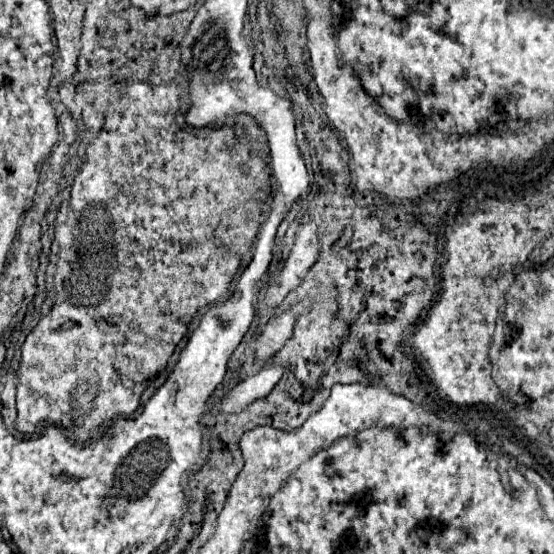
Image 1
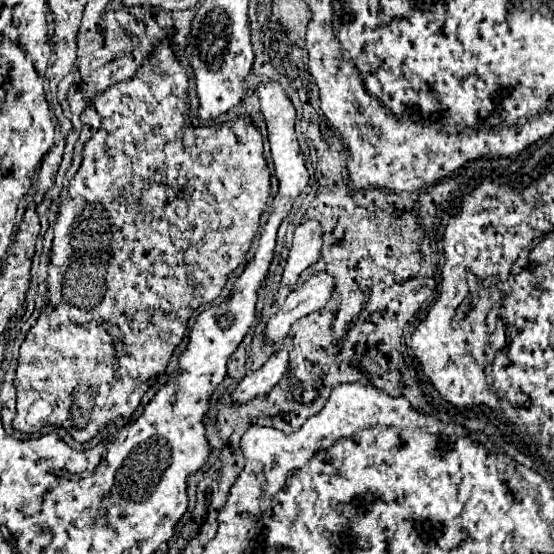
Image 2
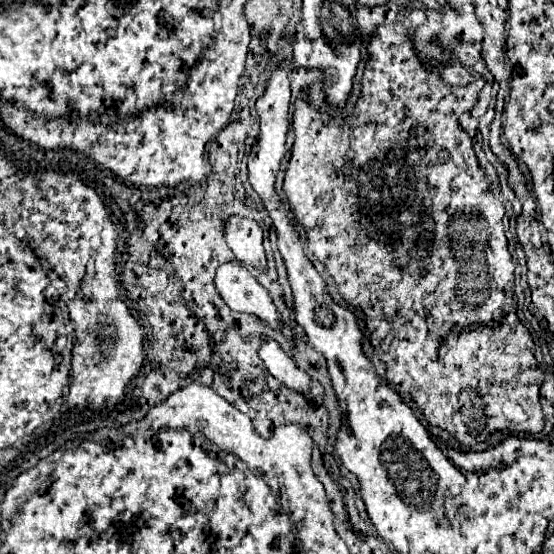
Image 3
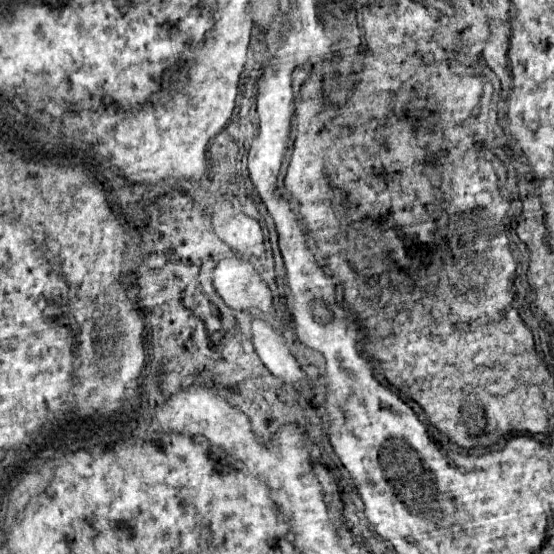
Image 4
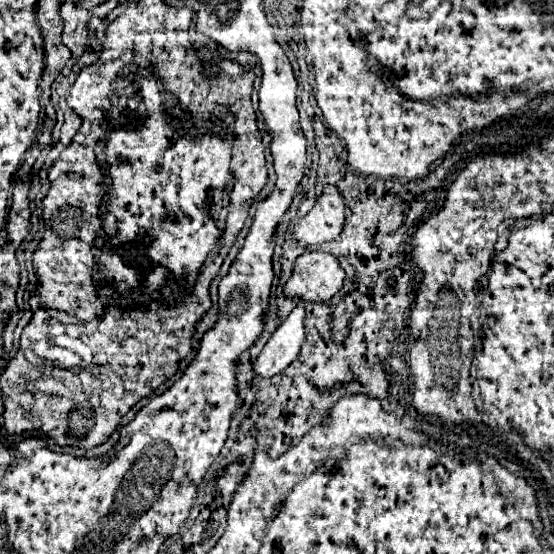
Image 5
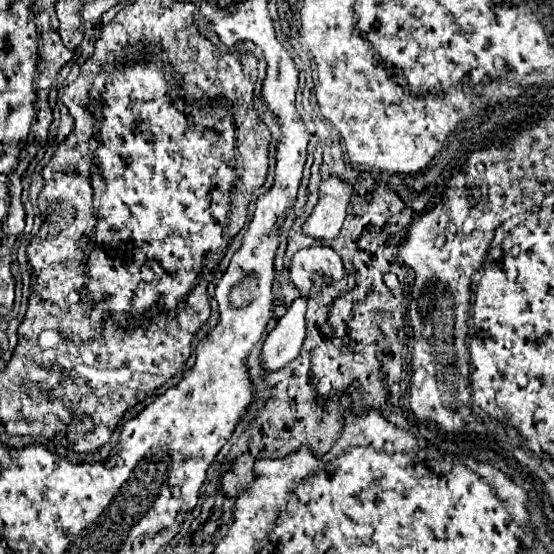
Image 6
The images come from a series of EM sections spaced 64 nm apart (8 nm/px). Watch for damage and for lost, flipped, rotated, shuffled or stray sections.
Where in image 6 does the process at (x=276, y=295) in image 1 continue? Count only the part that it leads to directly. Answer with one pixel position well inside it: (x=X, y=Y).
(x=325, y=222)

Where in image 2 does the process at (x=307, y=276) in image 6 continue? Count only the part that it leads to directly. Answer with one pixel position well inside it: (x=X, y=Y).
(x=316, y=292)

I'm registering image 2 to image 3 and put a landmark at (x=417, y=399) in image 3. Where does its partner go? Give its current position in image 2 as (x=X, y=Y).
(x=136, y=399)

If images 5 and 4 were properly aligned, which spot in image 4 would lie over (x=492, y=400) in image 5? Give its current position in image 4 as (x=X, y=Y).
(x=61, y=400)

